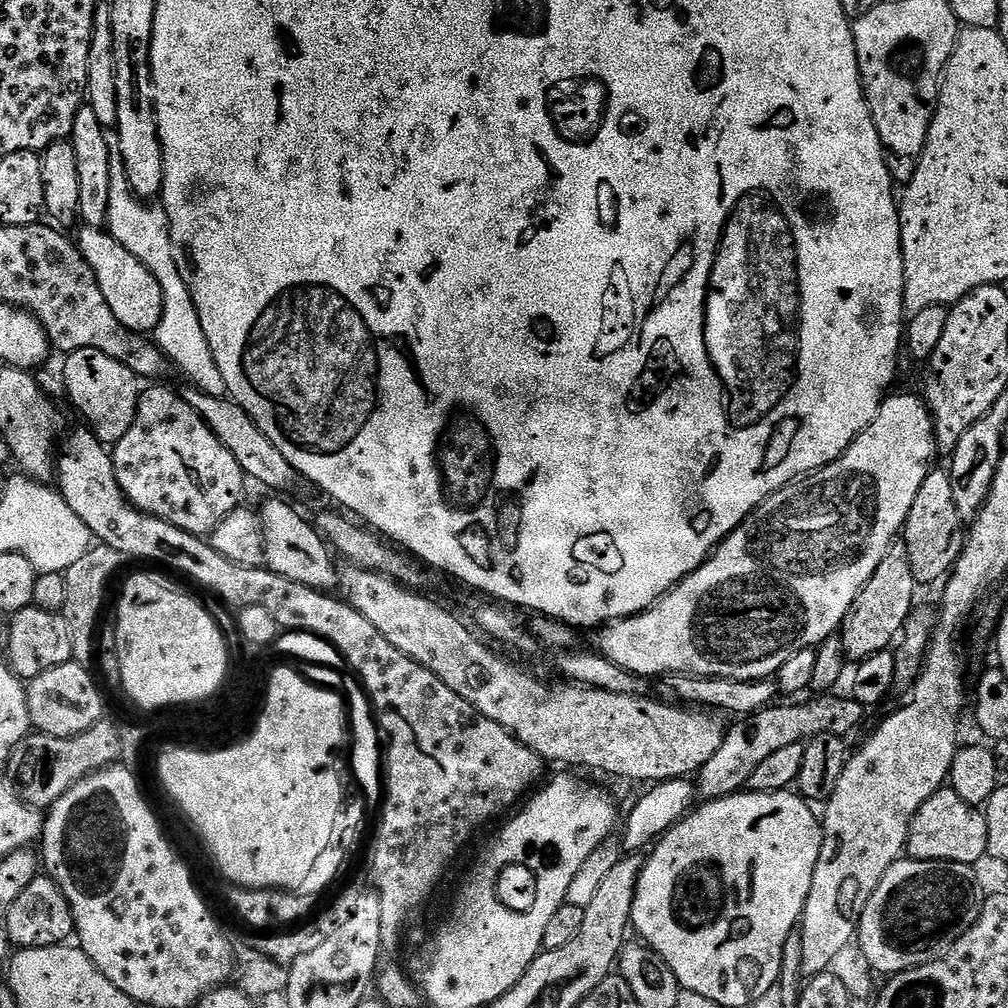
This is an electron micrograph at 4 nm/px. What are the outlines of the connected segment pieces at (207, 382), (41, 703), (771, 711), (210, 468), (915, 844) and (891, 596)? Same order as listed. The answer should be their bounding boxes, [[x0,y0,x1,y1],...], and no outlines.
[[106,144,228,398],[27,662,105,738],[694,694,865,801],[111,386,246,537],[906,786,988,865],[838,542,918,662]]

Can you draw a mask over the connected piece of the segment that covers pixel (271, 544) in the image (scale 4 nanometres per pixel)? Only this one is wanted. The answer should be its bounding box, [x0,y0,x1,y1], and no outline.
[259,498,338,593]

